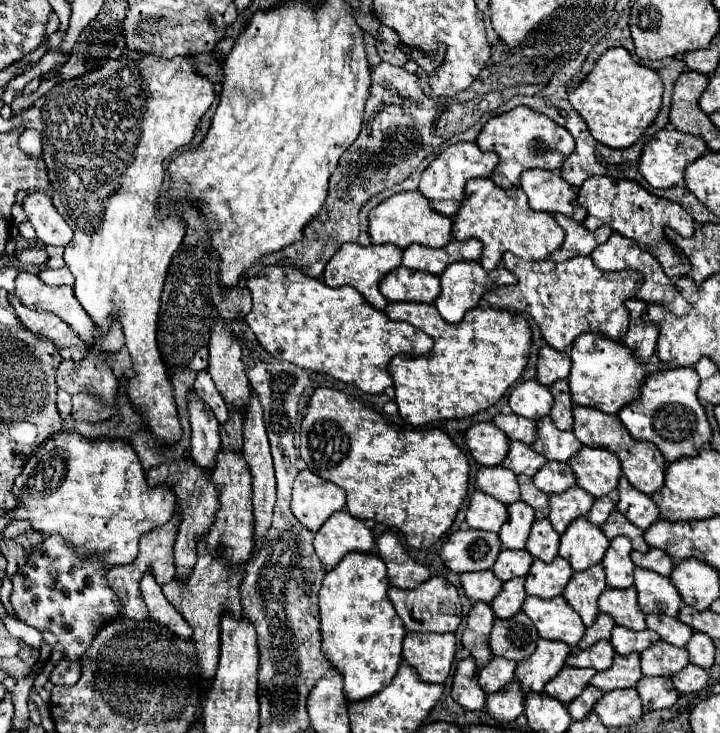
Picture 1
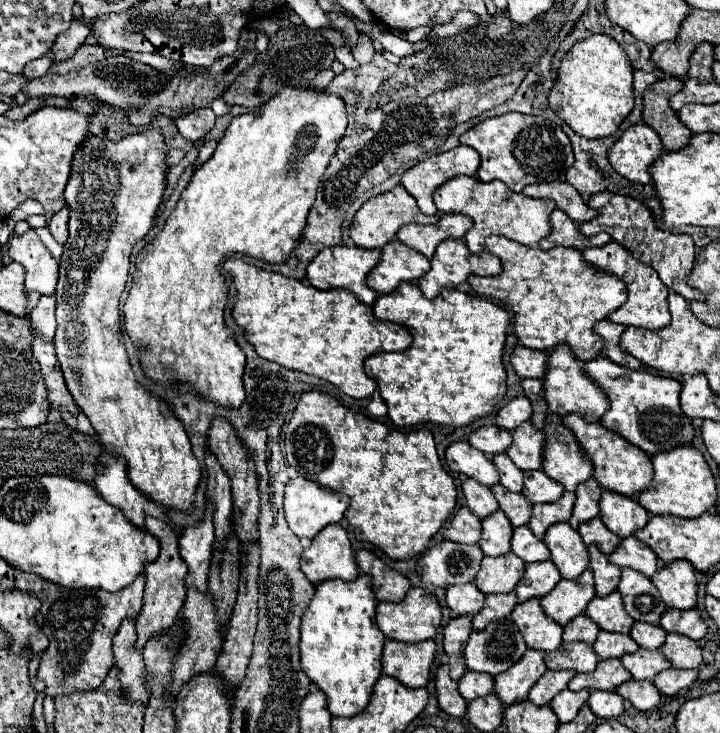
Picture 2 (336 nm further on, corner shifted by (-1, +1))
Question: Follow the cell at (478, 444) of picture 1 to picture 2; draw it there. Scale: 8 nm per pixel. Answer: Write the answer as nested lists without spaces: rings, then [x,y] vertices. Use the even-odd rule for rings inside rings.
[[[453,442],[445,450],[445,462],[449,470],[465,474],[483,486],[491,488],[493,484],[499,482],[499,472],[491,464],[491,460],[483,452],[469,446],[467,442]]]

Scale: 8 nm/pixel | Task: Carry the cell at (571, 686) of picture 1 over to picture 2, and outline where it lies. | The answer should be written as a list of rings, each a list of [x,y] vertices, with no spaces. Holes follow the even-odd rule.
[[[547,670],[529,692],[529,700],[537,706],[547,706],[555,694],[567,688],[569,680],[575,676],[571,670]]]

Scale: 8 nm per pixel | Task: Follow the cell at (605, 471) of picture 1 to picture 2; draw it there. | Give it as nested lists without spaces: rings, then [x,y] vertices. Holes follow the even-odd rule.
[[[557,414],[547,416],[545,448],[543,448],[543,472],[555,482],[563,484],[565,490],[577,488],[583,480],[591,478],[593,464],[581,452],[575,436],[563,428],[563,422]]]

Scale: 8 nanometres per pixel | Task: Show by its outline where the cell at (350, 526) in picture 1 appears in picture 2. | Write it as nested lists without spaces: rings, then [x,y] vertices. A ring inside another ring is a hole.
[[[329,524],[323,528],[303,552],[301,570],[313,584],[331,578],[355,580],[359,572],[347,532],[339,524]]]

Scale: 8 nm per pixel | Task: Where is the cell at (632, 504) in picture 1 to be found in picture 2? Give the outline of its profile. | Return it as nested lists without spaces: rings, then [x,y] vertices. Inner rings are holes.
[[[603,492],[599,500],[599,516],[603,524],[619,538],[631,536],[649,520],[649,512],[635,500],[615,492]]]

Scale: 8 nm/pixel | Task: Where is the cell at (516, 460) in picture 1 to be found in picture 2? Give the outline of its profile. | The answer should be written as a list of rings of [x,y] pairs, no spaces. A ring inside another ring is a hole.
[[[495,454],[493,464],[499,470],[501,484],[511,492],[521,492],[521,488],[523,488],[523,472],[511,462],[511,458],[507,454]]]

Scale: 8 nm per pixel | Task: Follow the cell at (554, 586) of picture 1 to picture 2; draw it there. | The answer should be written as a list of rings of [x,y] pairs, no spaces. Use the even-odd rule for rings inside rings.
[[[547,560],[547,562],[527,564],[527,570],[515,588],[515,594],[519,602],[531,600],[531,598],[543,598],[543,594],[549,594],[559,580],[561,576],[553,562]]]

